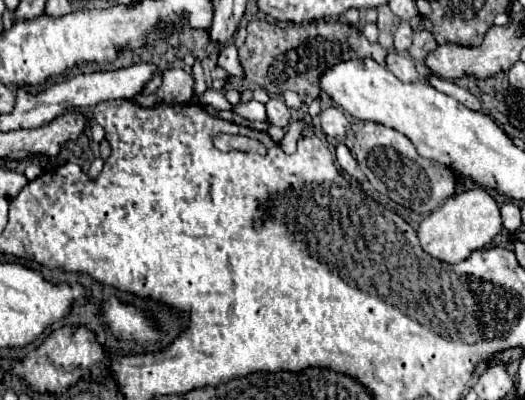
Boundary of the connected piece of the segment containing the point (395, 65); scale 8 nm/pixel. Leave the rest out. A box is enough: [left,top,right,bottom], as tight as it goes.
[385,50,419,82]

